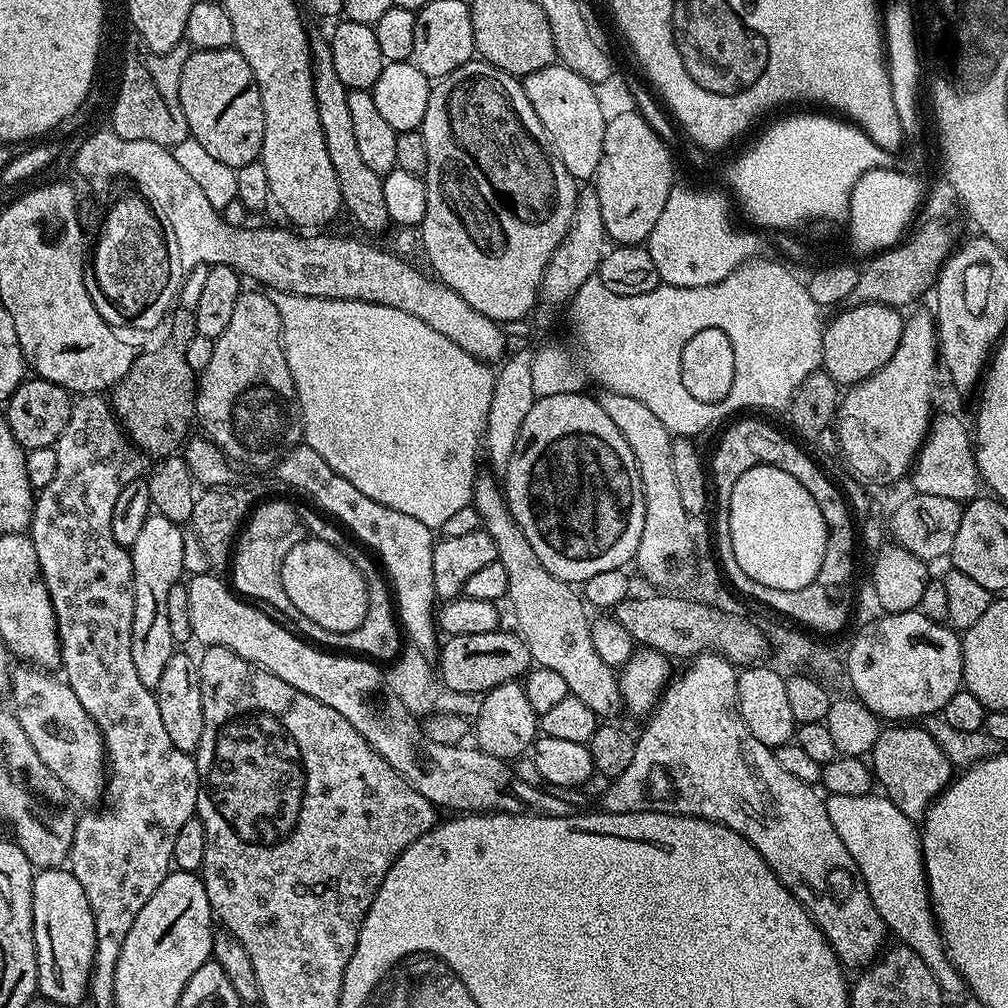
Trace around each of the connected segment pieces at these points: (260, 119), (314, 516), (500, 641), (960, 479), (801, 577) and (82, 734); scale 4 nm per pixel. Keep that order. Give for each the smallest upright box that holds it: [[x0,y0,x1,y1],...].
[[179,47,265,169],[230,507,402,662],[438,631,534,694],[910,412,982,503],[728,464,826,590],[10,666,106,806]]

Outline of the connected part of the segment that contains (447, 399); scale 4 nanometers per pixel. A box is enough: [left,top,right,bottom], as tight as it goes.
[272,292,497,529]

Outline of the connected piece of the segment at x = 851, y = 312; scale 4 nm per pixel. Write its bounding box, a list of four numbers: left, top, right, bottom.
[822,304,905,386]

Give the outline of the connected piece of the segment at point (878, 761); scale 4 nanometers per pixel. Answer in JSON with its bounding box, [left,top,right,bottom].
[870,726,954,821]

